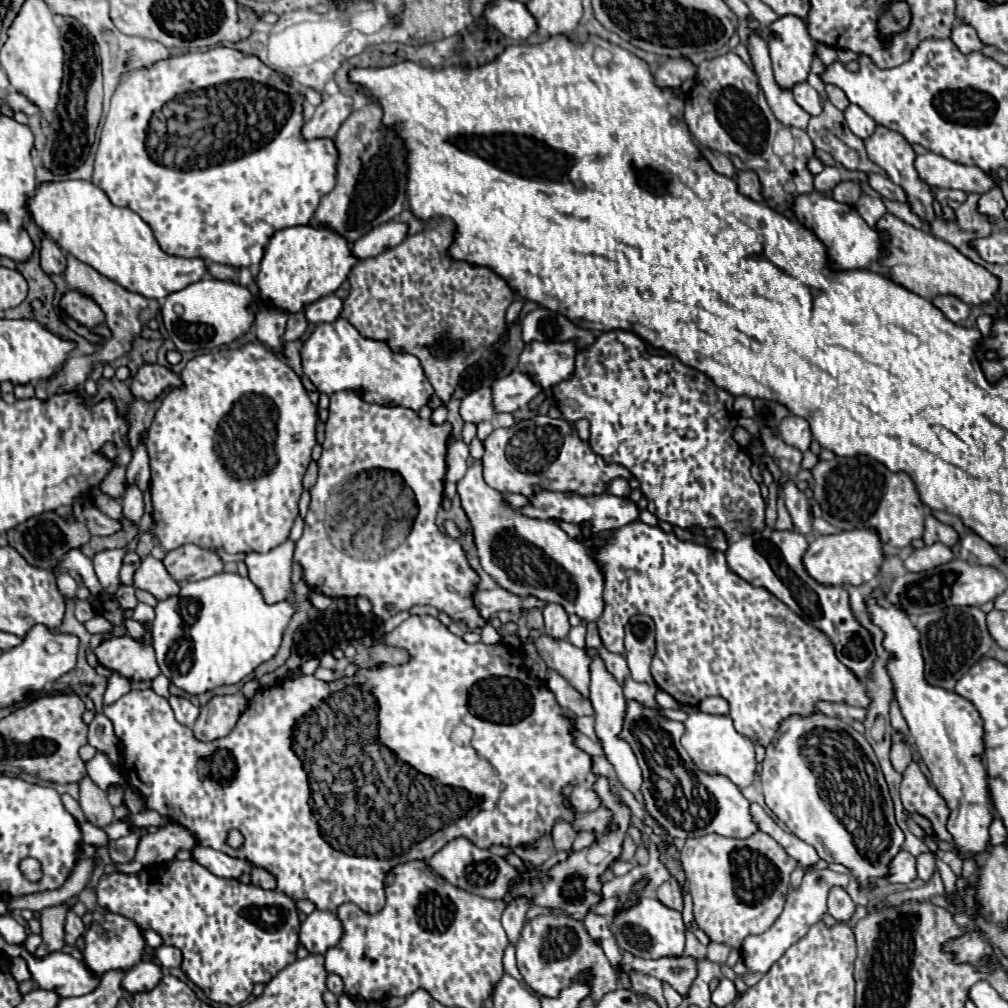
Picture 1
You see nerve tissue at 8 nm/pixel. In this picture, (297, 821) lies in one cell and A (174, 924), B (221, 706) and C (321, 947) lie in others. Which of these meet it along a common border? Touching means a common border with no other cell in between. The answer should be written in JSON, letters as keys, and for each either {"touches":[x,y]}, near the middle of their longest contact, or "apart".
{"A":{"touches":[284,895]},"B":{"touches":[222,736]},"C":{"touches":[325,910]}}

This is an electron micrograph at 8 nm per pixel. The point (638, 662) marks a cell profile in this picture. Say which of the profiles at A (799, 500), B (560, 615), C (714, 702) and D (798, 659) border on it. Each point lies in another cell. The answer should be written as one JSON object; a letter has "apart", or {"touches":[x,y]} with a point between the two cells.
{"A":"apart","B":"apart","C":"apart","D":{"touches":[654,637]}}

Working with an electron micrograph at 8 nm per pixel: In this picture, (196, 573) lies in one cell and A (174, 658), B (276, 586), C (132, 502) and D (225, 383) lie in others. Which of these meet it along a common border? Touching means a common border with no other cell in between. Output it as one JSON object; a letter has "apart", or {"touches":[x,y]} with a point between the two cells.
{"A":{"touches":[202,578]},"B":"apart","C":"apart","D":{"touches":[190,543]}}

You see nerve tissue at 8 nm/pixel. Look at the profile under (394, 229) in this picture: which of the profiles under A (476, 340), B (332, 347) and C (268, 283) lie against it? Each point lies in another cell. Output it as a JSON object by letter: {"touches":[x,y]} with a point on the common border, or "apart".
{"A":{"touches":[384,250]},"B":"apart","C":{"touches":[353,253]}}

